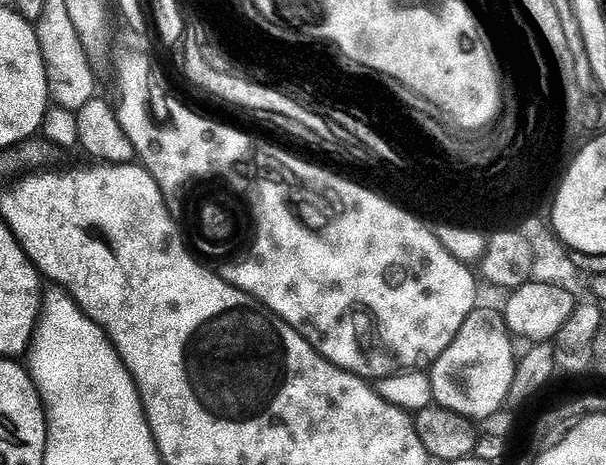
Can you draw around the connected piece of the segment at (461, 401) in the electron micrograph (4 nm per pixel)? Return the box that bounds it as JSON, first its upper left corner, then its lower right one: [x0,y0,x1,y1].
[430,306,518,421]

